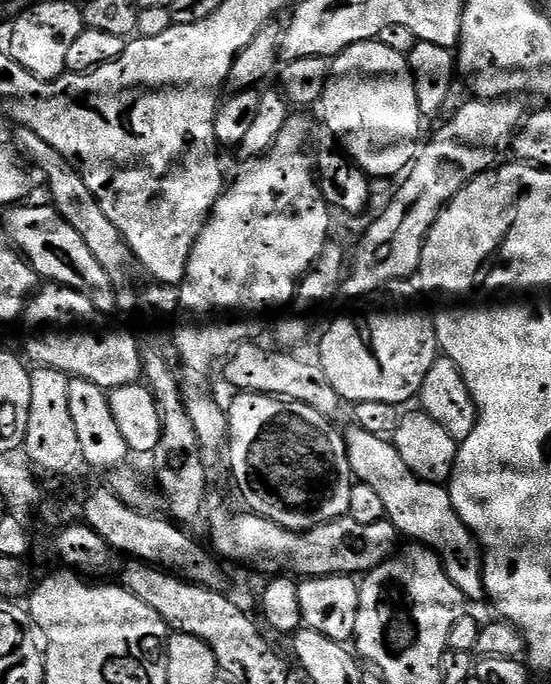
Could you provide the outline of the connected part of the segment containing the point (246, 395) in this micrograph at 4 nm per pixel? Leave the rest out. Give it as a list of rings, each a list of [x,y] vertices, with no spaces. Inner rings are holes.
[[[237,391],[232,405],[227,405],[228,435],[226,450],[232,462],[236,488],[247,507],[258,516],[265,516],[278,526],[294,532],[304,532],[319,524],[348,515],[350,490],[354,483],[352,467],[341,429],[332,425],[327,416],[318,414],[302,402],[285,400],[282,396],[267,396],[261,392]]]

